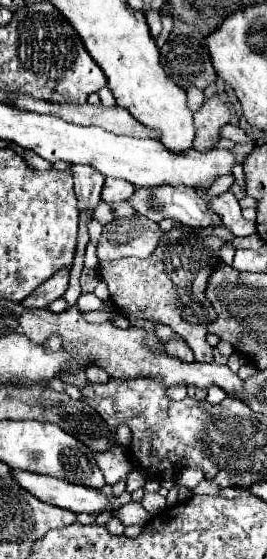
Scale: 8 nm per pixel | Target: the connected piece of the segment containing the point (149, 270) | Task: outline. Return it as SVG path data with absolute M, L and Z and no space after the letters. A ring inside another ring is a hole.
M175 225L163 235L185 235L185 239L167 237L147 259L99 261L101 279L107 283L111 301L123 315L169 325L179 337L187 341L197 361L211 363L213 347L207 345L205 335L209 323L217 319L217 311L213 311L213 305L205 299L205 289L209 275L223 263L219 251L223 245L227 245L227 241L215 235L205 237L201 235L201 229L187 225Z

